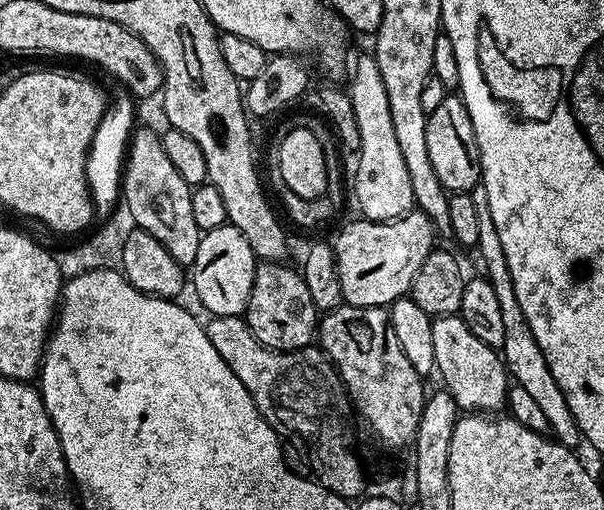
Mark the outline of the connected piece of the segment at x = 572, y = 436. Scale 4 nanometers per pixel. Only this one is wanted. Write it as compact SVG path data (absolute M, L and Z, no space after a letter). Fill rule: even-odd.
M478 185L473 188L473 200L475 201L475 210L479 217L479 241L476 250L481 251L481 259L485 262L484 274L495 289L495 297L499 297L499 309L503 309L503 345L499 348L500 354L505 360L506 368L527 393L531 393L532 399L543 409L543 413L549 422L549 431L555 436L556 442L565 444L566 447L576 448L579 432L577 423L573 419L571 409L555 381L551 377L551 369L531 333L531 325L527 325L527 317L523 317L523 309L519 309L519 301L515 297L515 289L511 281L511 273L507 269L507 257L503 257L503 245L499 245L499 233L495 229L495 221L491 221L491 205L487 205L487 189L484 185Z

